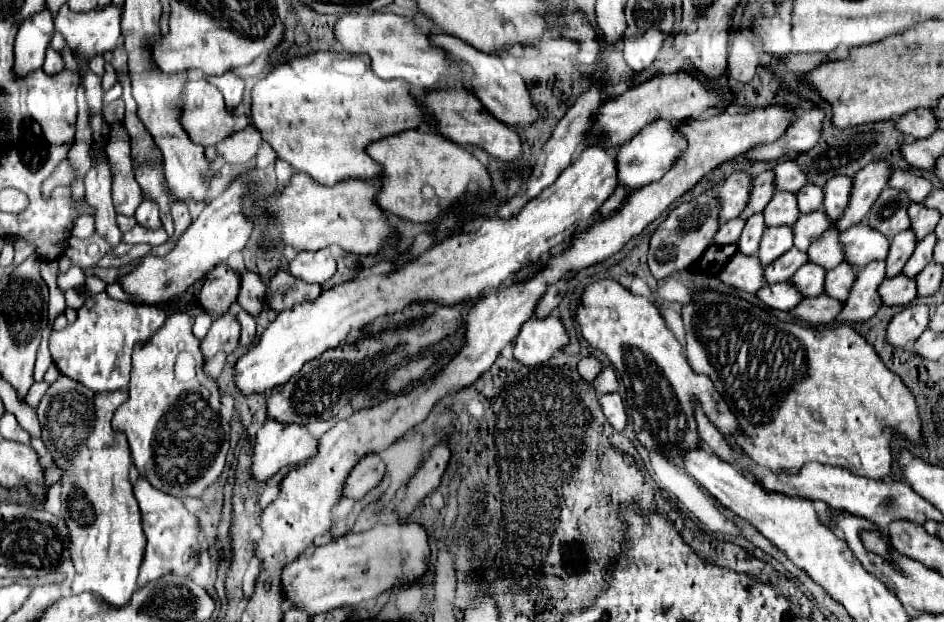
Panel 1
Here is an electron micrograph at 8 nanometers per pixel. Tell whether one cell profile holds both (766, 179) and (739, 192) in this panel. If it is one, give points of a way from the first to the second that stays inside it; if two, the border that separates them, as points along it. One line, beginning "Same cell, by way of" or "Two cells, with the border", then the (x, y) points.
Two cells, with the border (739, 217), (743, 213), (743, 210), (746, 208), (747, 200), (750, 199), (751, 184), (754, 179)

